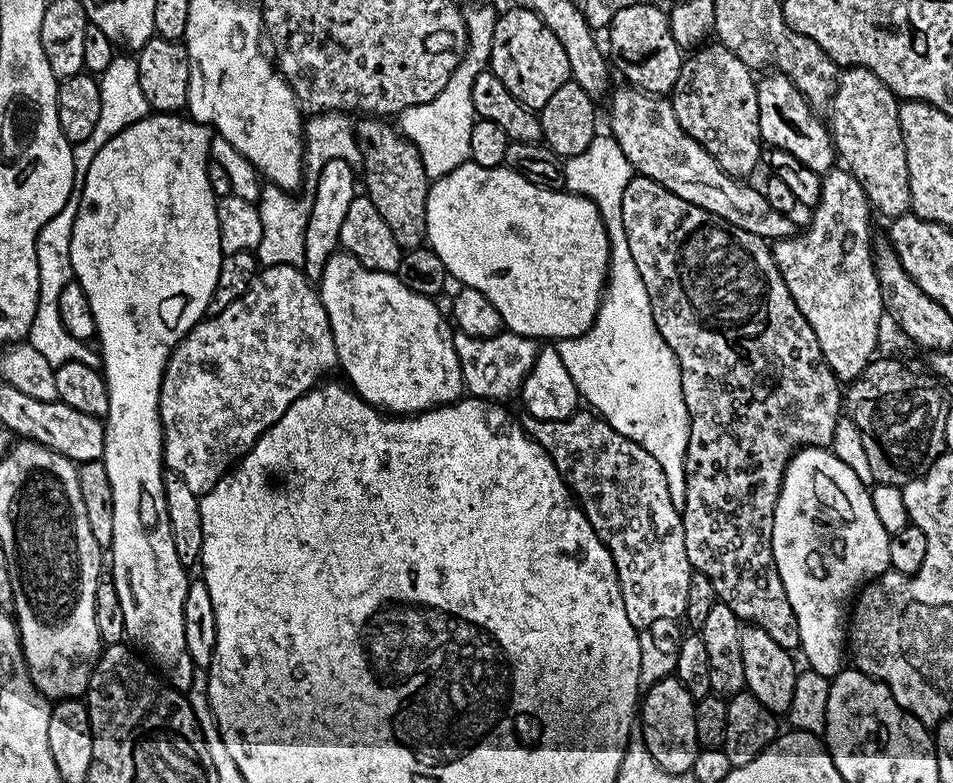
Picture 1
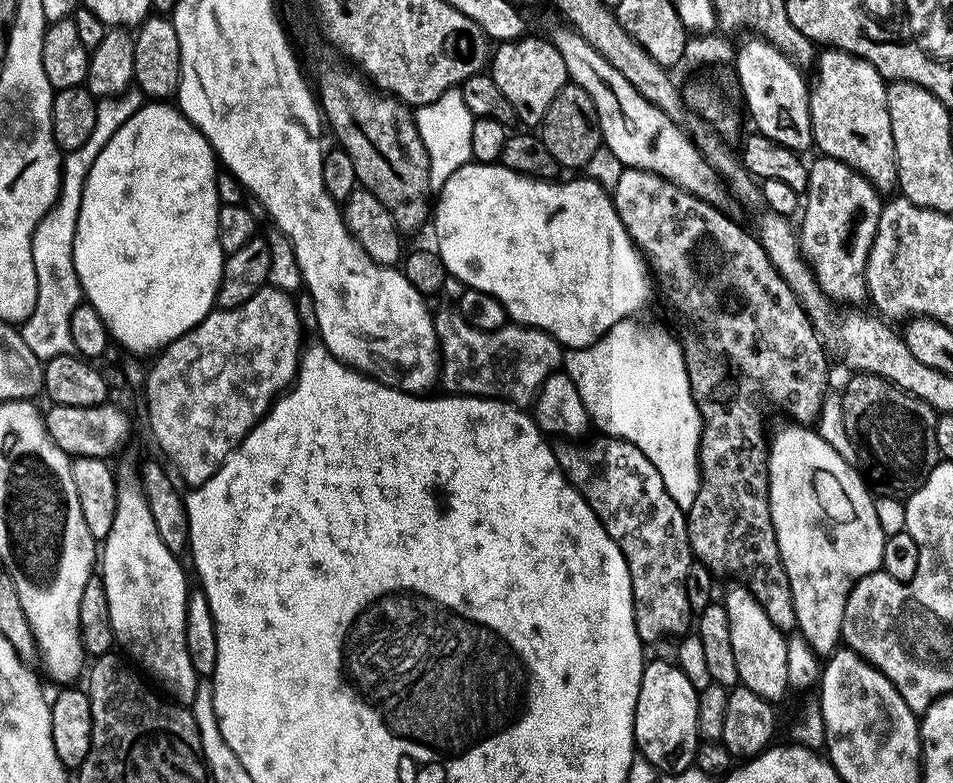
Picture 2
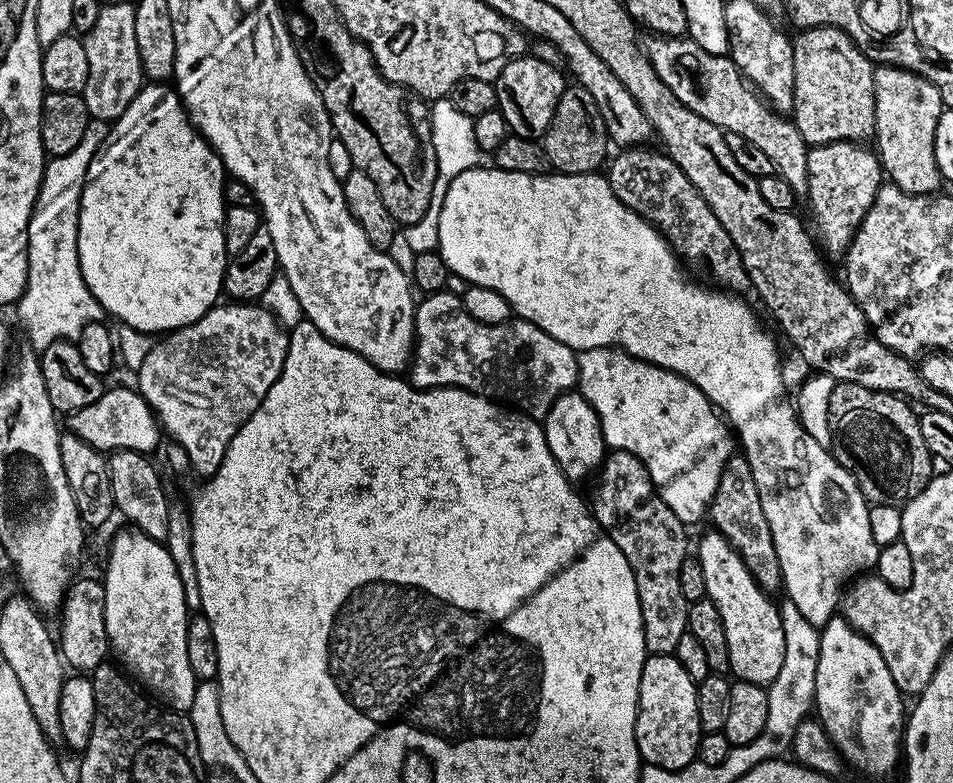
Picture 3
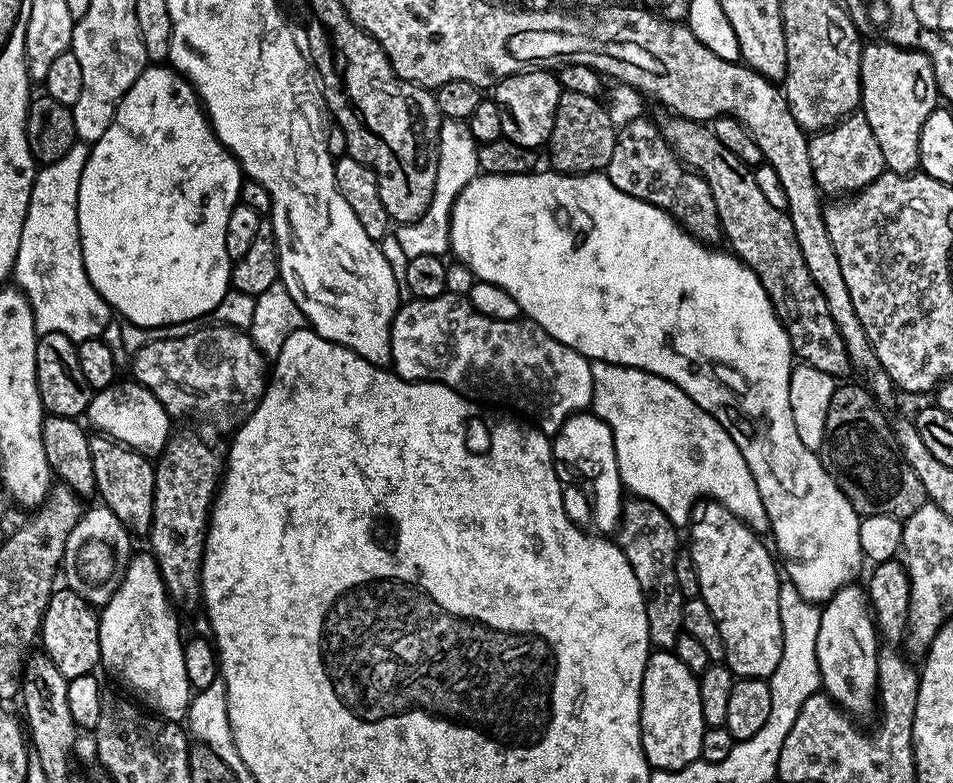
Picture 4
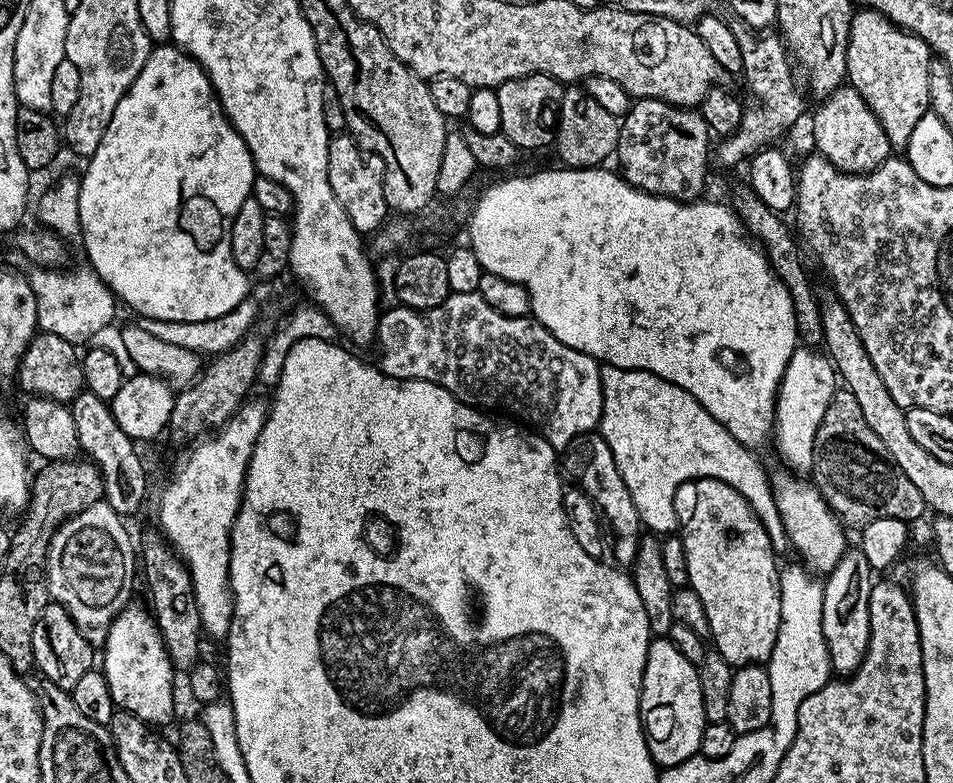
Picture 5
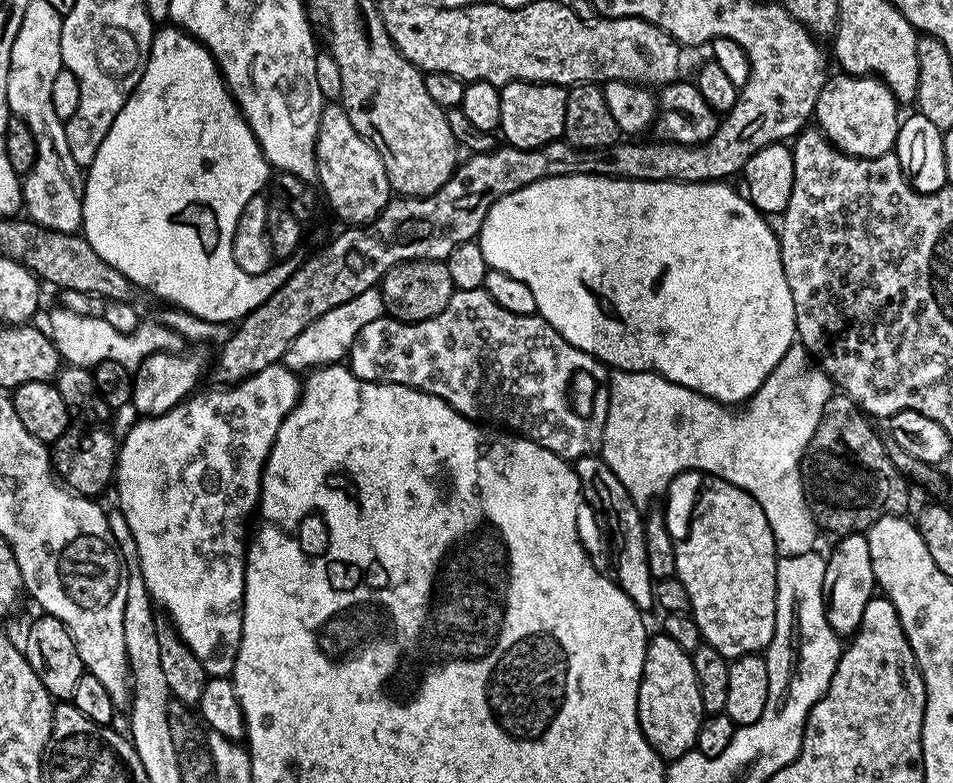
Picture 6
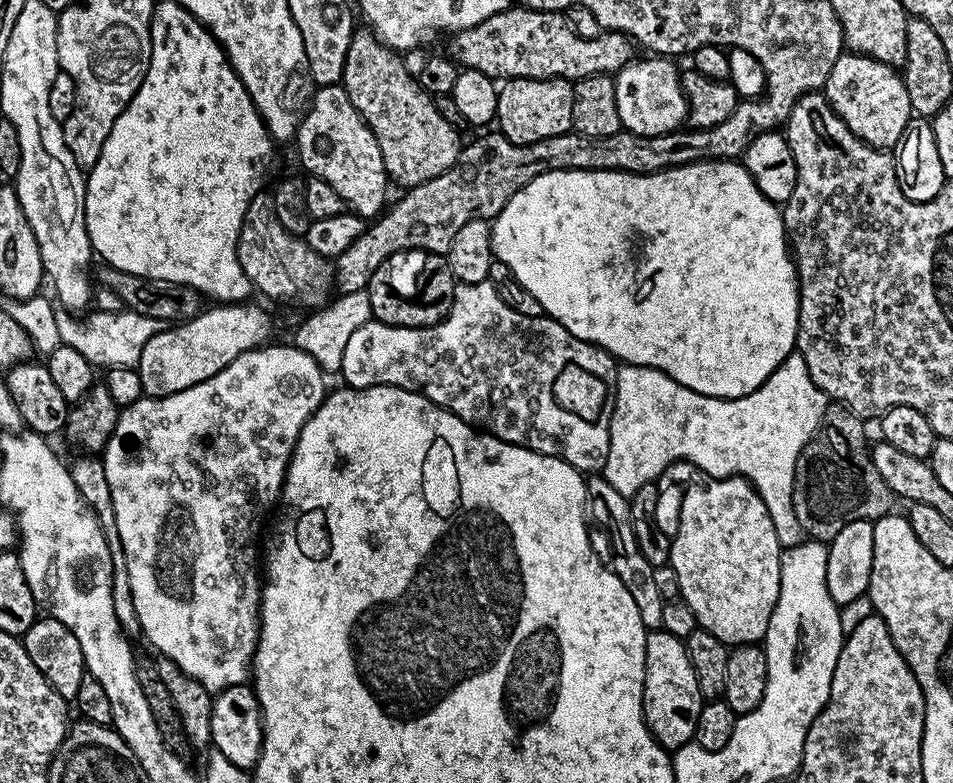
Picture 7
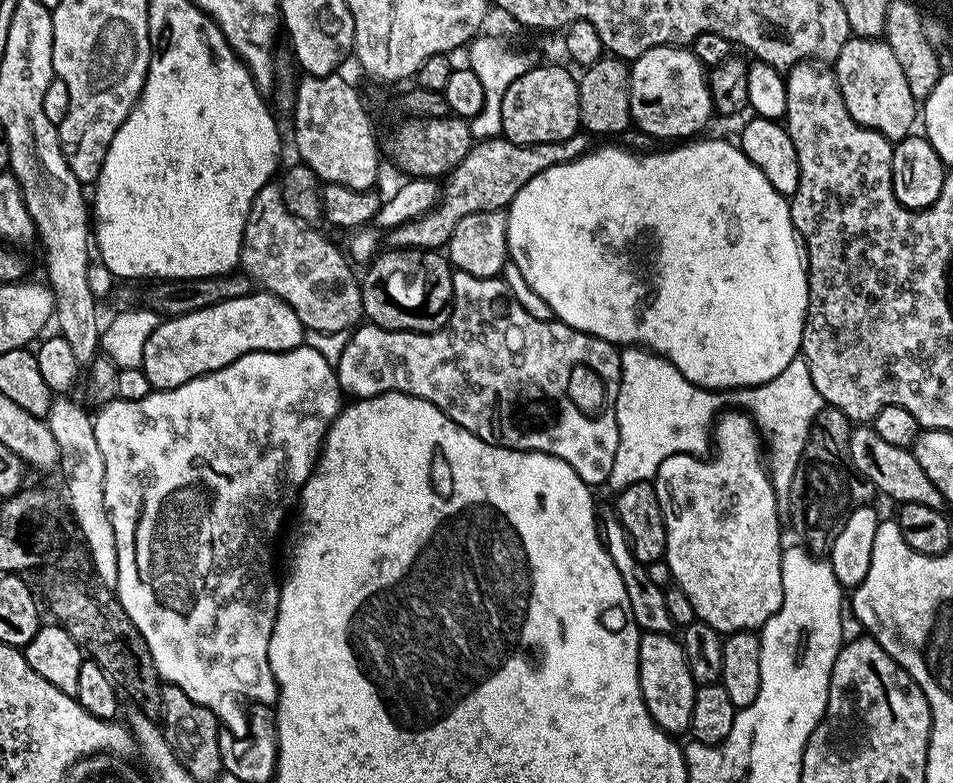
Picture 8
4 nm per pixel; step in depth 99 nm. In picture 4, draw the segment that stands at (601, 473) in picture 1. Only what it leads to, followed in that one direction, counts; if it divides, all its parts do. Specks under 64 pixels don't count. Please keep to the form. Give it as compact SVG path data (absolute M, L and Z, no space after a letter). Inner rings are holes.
M632 498L625 503L624 512L620 516L618 543L640 583L648 619L648 642L656 650L675 649L676 640L684 627L684 601L686 598L678 590L678 582L674 578L674 562L682 548L680 536L676 532L679 532L677 525L672 524L670 518L666 518L666 514L662 514L662 510L658 510L658 506L654 506L649 500Z

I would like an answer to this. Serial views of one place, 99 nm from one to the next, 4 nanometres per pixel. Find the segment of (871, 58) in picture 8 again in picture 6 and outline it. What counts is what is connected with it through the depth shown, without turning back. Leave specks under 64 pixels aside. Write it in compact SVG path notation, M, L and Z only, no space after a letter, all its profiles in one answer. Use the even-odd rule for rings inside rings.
M829 75L822 86L822 94L818 94L814 120L820 131L827 136L832 147L840 149L847 156L859 156L861 160L873 160L893 151L896 146L896 135L900 132L902 111L900 112L901 105L894 98L892 91L874 76L839 75Z

